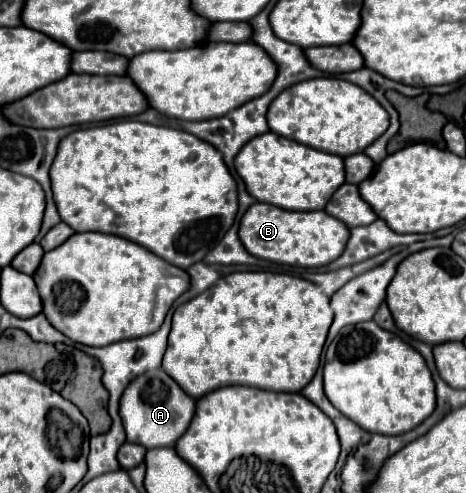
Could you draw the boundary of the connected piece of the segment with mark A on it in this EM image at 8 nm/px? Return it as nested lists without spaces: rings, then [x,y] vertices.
[[[155,369],[137,377],[125,389],[119,413],[129,443],[143,445],[145,449],[173,447],[175,441],[185,433],[187,425],[191,423],[191,417],[195,413],[195,399],[183,393],[183,389],[179,389],[179,385],[163,369]]]

